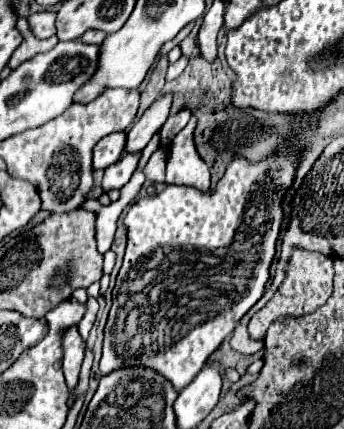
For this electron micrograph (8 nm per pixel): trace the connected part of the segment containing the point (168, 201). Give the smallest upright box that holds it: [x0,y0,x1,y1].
[100,154,300,390]

